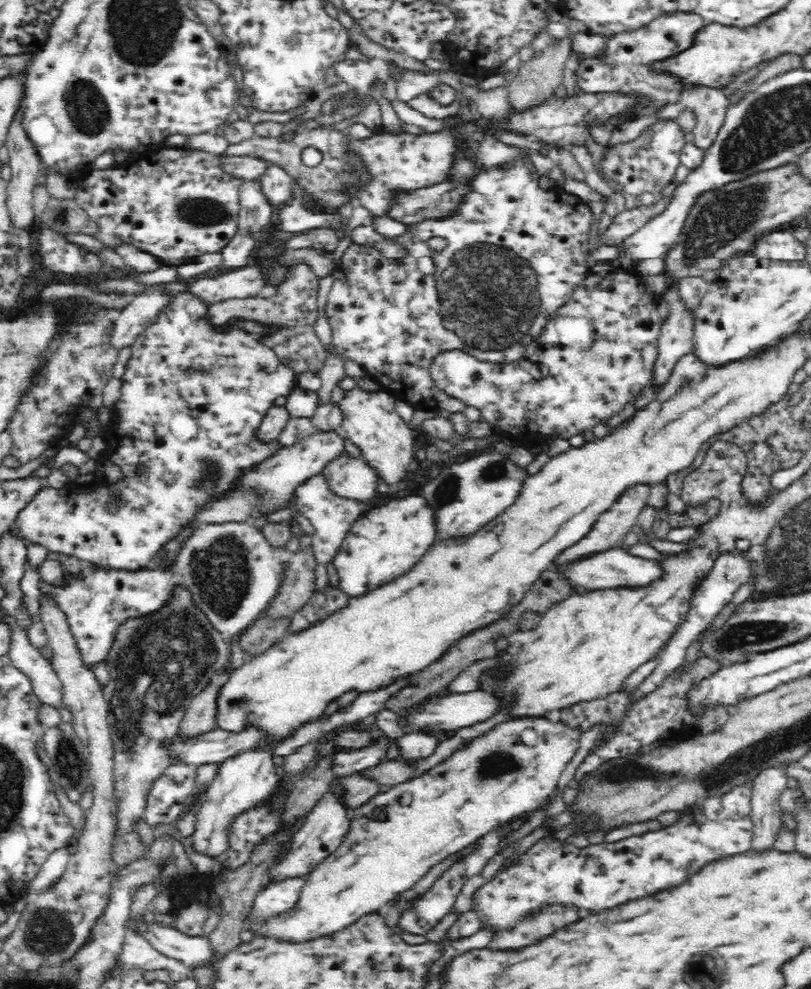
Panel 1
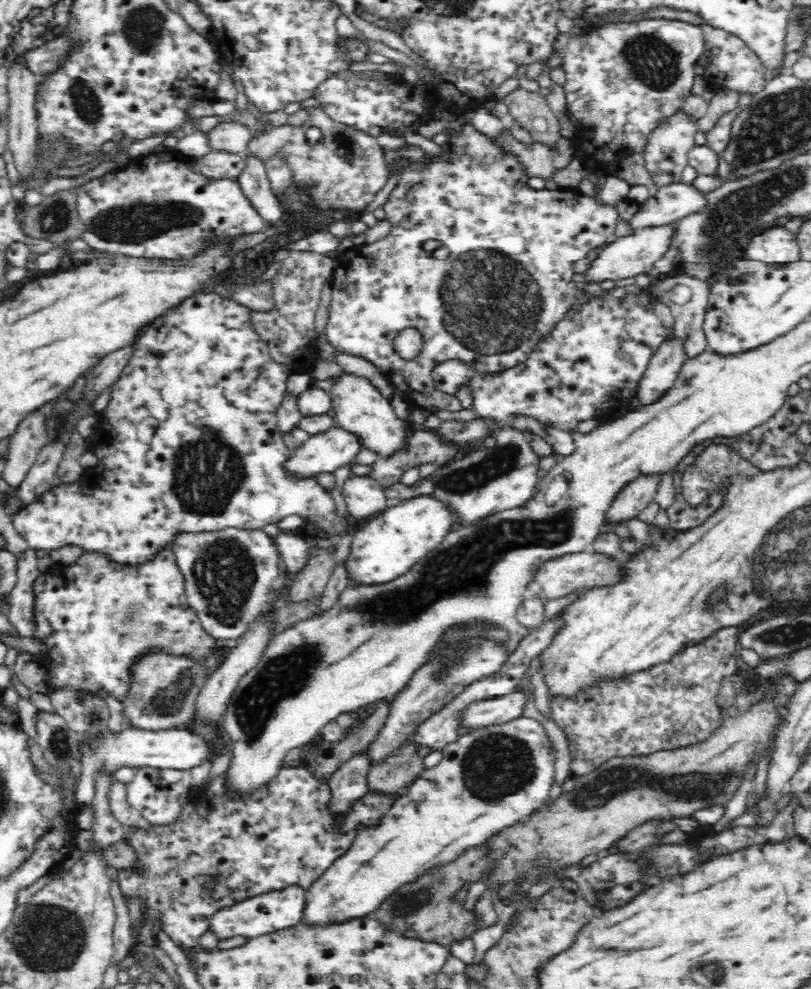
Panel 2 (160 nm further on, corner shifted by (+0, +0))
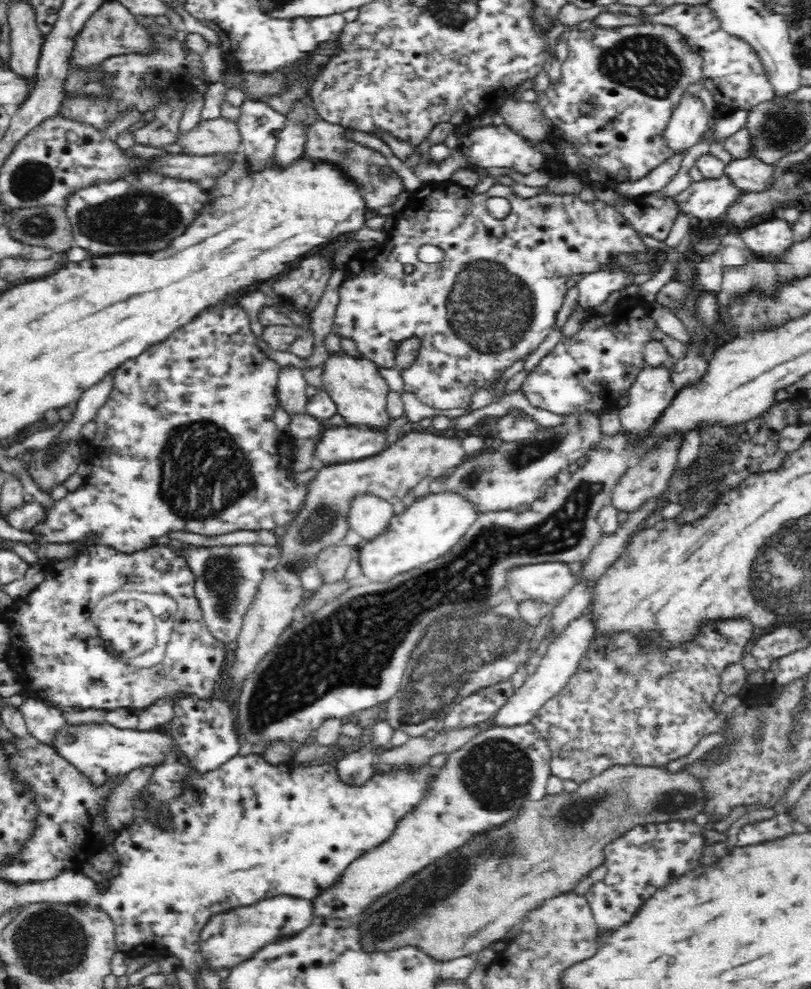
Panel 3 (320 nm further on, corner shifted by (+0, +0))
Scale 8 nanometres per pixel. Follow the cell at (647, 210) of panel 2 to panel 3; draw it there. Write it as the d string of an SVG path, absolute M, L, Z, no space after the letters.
M724 174L718 179L692 181L688 188L676 193L676 196L668 196L665 200L671 200L677 206L678 215L712 220L724 213L726 207L741 192Z

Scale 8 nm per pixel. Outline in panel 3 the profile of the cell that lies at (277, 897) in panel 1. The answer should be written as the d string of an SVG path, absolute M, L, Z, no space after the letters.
M298 896L266 897L264 900L242 905L211 916L201 930L201 948L204 963L214 970L232 968L236 963L247 959L256 949L280 937L289 937L306 928L314 918L310 900Z

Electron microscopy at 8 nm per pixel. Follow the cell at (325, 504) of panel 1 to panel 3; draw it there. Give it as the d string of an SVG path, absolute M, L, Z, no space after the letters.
M226 302L214 304L212 308L202 310L196 314L188 324L174 330L164 342L150 346L146 352L138 354L136 358L126 360L115 372L114 390L110 392L108 401L98 410L94 422L97 430L93 439L91 474L83 483L61 500L55 500L50 508L46 508L46 517L40 519L32 528L31 533L36 536L38 544L66 544L66 542L84 542L113 548L122 554L134 554L152 544L170 532L193 532L202 536L220 536L238 530L271 530L277 526L286 527L294 518L298 517L300 508L306 504L310 481L302 482L298 487L294 480L294 472L300 469L294 461L290 450L290 437L279 431L274 423L274 414L278 410L278 378L283 370L280 364L268 358L266 352L258 346L258 338L250 328L248 312L240 306L232 306Z

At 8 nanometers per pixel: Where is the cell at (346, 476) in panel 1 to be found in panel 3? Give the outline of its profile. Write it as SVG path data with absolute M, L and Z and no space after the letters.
M374 494L352 495L347 523L363 540L368 540L383 532L383 528L397 510L386 499Z

